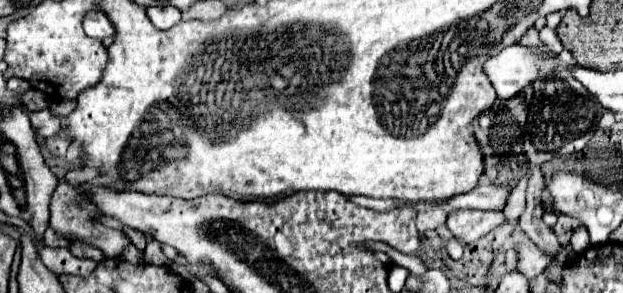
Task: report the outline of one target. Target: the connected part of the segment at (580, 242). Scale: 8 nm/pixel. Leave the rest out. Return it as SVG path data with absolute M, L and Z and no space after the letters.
M579 227L579 229L573 233L573 237L571 237L571 249L573 249L575 253L581 253L581 251L585 251L587 247L589 247L589 233L587 233L585 227Z

